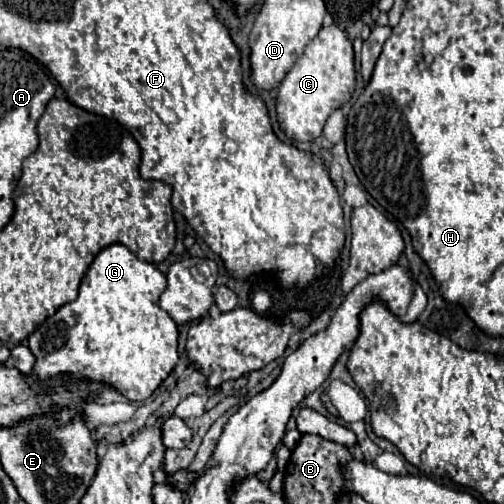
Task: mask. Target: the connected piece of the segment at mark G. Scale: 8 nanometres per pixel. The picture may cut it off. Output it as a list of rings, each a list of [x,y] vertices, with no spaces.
[[[114,243],[102,249],[88,267],[80,295],[72,303],[62,305],[54,317],[48,317],[30,337],[28,347],[34,351],[34,373],[44,381],[58,375],[76,375],[90,381],[102,381],[116,387],[130,401],[148,399],[160,383],[174,371],[178,363],[178,327],[160,309],[158,297],[166,289],[166,275],[152,263],[140,261],[126,245]]]

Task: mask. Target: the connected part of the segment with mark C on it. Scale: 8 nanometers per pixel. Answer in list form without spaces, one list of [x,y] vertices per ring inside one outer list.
[[[338,25],[322,27],[320,33],[310,41],[304,55],[296,61],[290,73],[278,87],[276,117],[286,137],[294,141],[314,141],[322,135],[326,119],[350,101],[356,85],[354,51],[352,41],[344,35]]]

